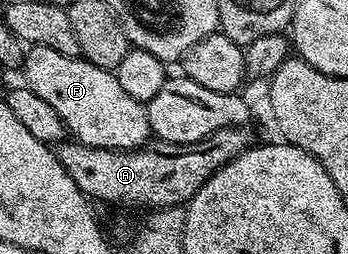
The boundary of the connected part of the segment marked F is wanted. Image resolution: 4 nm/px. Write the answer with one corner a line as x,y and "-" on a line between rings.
32,46
22,65
23,85
30,89
64,121
65,131
75,141
107,150
134,150
149,141
148,111
145,103
134,100
118,84
115,73
103,70
83,58
62,56
54,48

